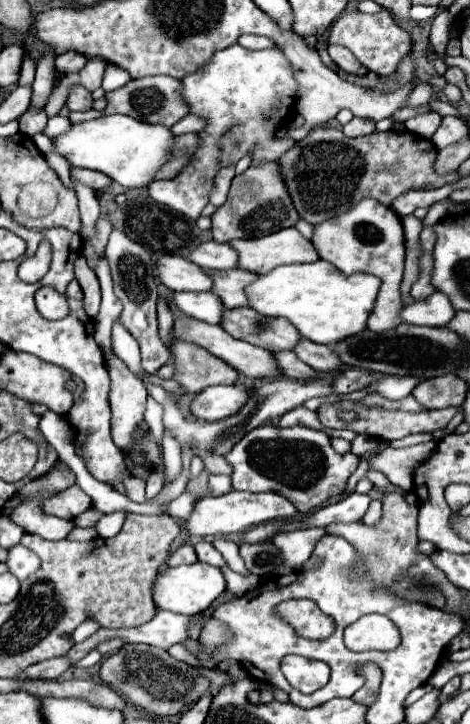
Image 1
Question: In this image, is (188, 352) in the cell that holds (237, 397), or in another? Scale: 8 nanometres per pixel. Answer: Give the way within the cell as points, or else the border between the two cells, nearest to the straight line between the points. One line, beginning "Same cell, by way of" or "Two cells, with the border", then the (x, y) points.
Two cells, with the border (193, 396), (201, 393), (201, 391), (204, 391), (207, 387), (215, 385), (234, 385), (236, 382), (240, 380)

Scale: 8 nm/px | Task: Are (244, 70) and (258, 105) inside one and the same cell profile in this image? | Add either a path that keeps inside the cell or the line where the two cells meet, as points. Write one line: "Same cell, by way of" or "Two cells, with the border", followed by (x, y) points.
Same cell, by way of (248, 88)

